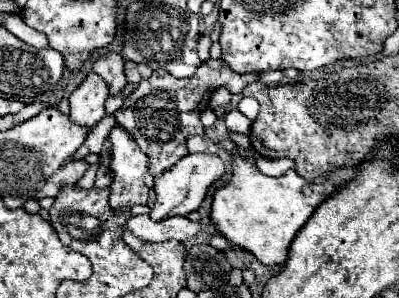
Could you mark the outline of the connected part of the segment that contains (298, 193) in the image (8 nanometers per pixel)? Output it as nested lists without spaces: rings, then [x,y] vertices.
[[[239,150],[233,154],[233,178],[229,184],[215,190],[211,222],[231,244],[249,250],[259,262],[285,264],[293,236],[305,226],[315,208],[337,190],[337,186],[331,180],[323,184],[307,182],[295,170],[289,170],[279,178],[265,176],[243,160],[243,156],[251,152],[253,150]]]

